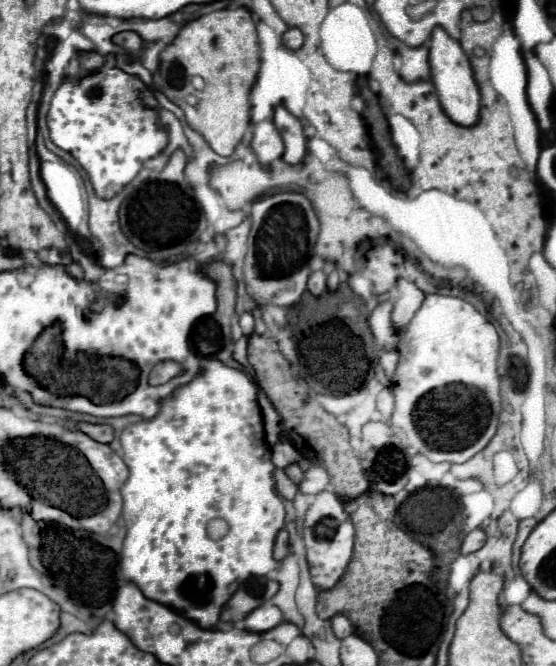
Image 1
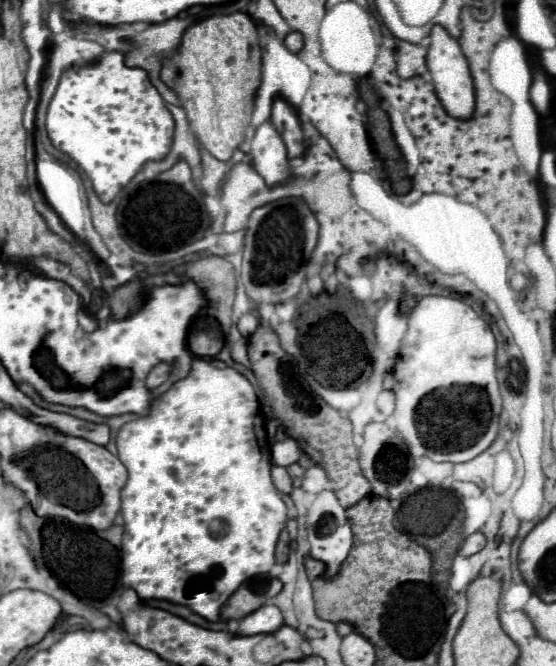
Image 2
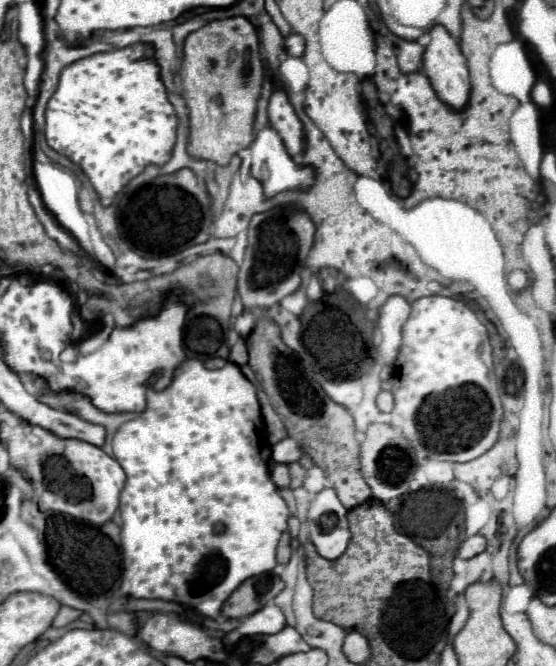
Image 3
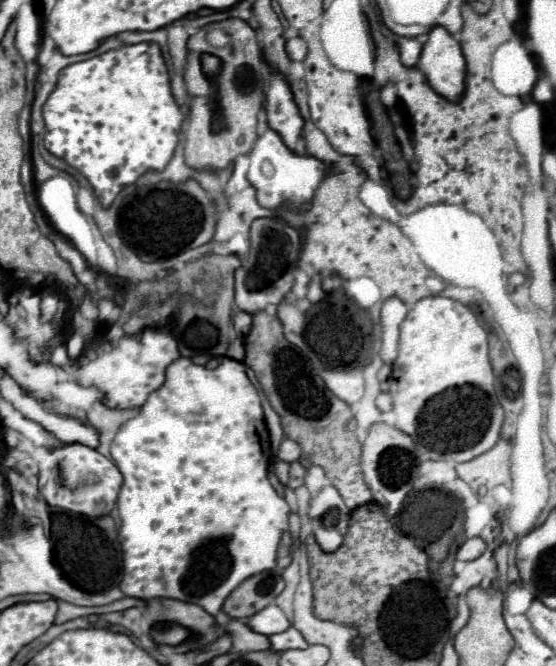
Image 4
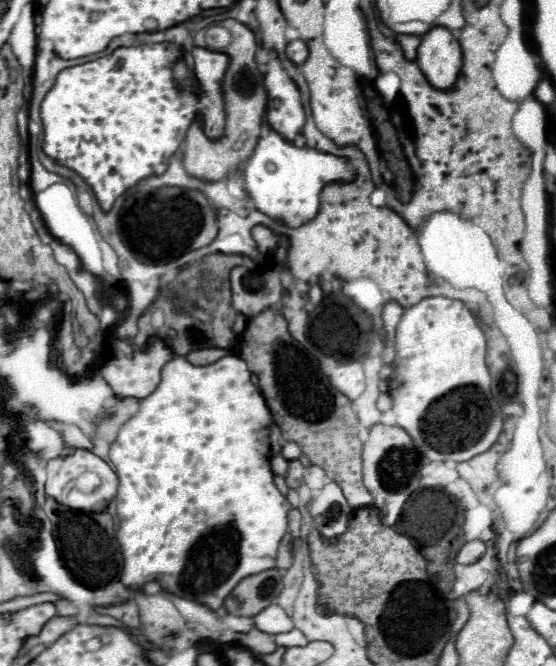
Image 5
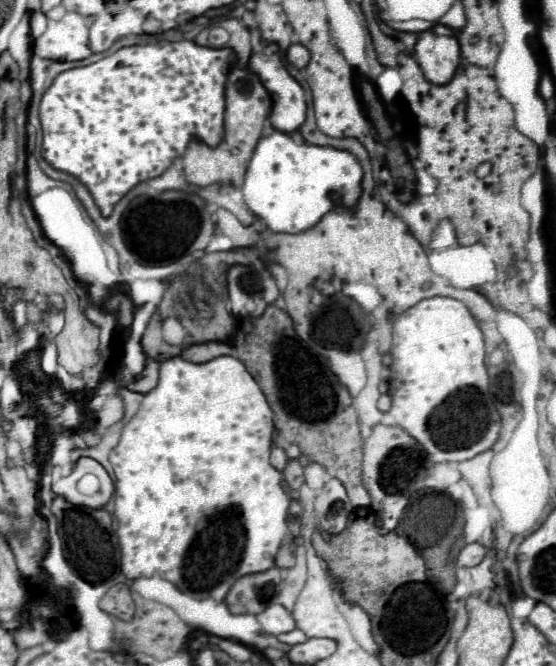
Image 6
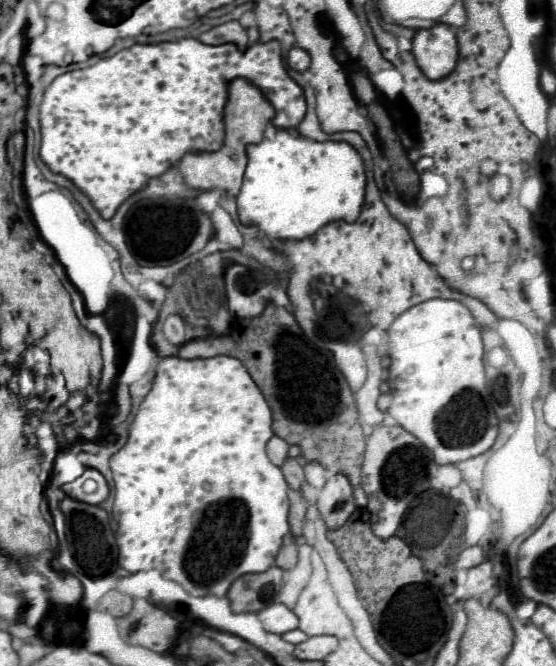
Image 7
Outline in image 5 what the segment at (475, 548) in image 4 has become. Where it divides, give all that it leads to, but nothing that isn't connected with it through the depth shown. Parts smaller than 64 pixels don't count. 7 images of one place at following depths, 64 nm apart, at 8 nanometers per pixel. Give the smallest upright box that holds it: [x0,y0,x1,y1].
[456,540,486,564]

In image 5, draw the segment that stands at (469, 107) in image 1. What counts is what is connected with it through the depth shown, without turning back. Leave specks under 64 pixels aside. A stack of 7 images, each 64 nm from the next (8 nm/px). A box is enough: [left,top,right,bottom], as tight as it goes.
[416,26,462,90]

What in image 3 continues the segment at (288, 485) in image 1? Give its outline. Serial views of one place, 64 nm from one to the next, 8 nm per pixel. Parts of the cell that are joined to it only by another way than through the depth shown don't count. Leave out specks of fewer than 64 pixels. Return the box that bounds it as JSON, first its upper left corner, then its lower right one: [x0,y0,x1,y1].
[272,464,290,488]

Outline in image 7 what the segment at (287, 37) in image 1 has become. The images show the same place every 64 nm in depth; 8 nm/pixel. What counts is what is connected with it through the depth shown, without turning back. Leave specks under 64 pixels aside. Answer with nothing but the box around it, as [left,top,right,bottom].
[288,46,310,72]

